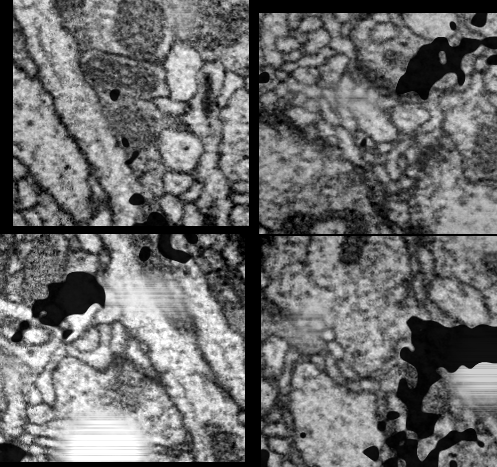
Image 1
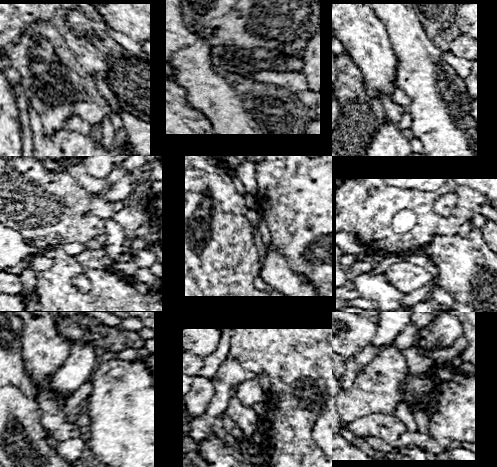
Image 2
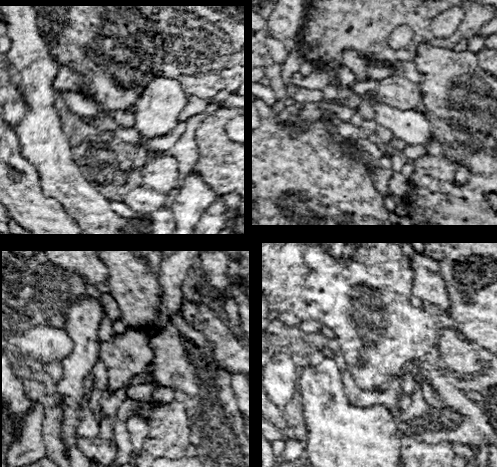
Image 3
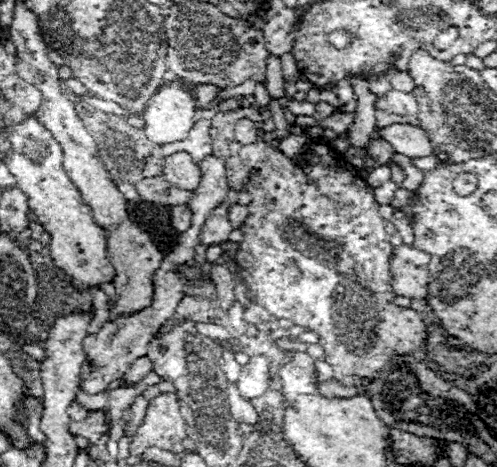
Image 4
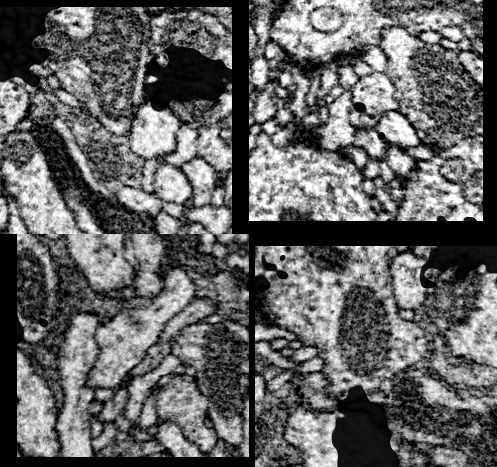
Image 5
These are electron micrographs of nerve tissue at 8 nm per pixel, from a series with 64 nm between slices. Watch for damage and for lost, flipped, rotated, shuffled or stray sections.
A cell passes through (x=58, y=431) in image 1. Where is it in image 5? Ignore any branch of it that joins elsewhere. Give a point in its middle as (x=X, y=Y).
(x=113, y=409)

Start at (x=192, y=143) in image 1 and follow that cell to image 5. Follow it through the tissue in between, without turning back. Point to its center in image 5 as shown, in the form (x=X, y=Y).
(x=171, y=185)

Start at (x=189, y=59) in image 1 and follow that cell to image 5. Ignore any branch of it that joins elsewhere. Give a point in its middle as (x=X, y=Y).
(x=155, y=132)

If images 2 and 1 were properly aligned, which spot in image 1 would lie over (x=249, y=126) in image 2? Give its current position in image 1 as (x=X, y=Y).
(x=109, y=145)

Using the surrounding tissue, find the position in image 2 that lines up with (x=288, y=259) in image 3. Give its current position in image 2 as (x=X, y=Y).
(x=298, y=434)

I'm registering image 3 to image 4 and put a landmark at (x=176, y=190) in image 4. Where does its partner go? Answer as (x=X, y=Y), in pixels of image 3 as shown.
(x=159, y=196)

